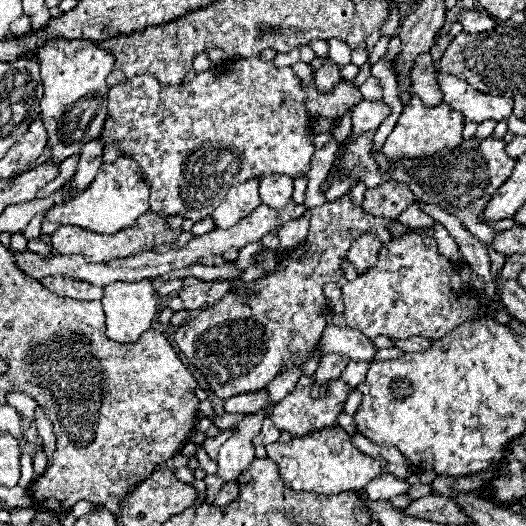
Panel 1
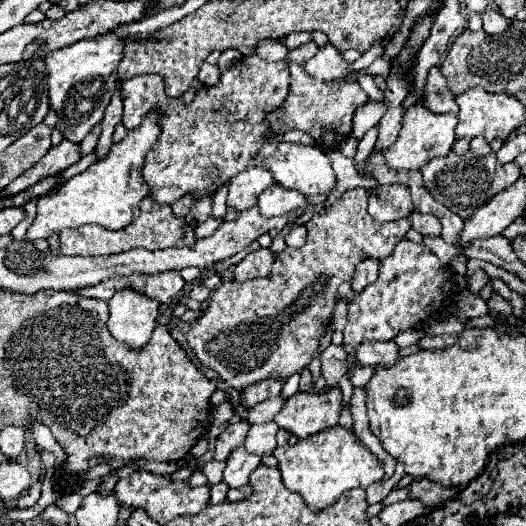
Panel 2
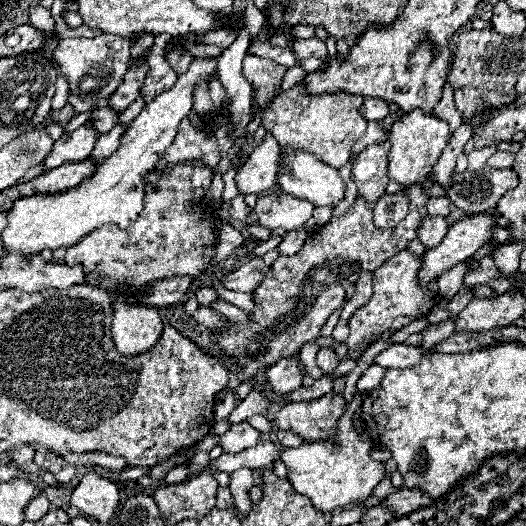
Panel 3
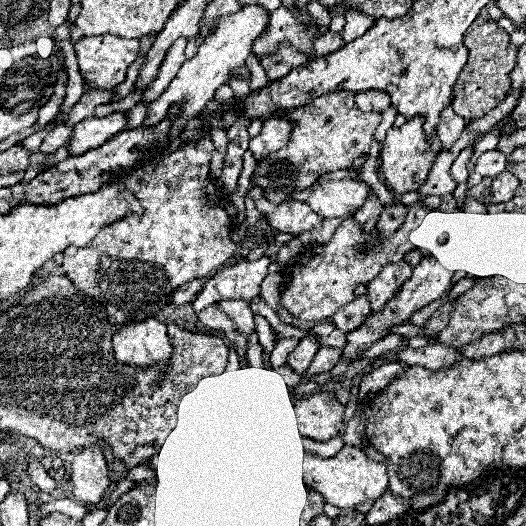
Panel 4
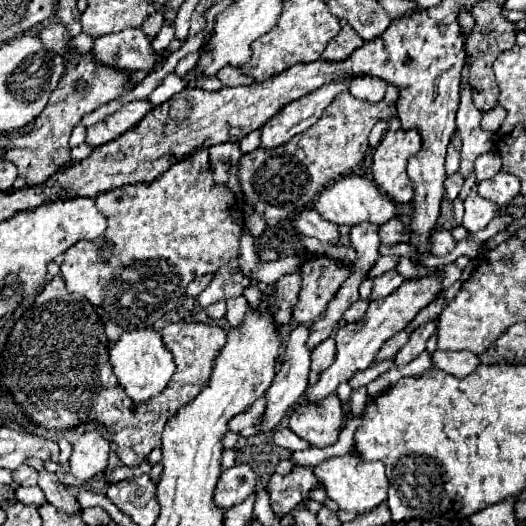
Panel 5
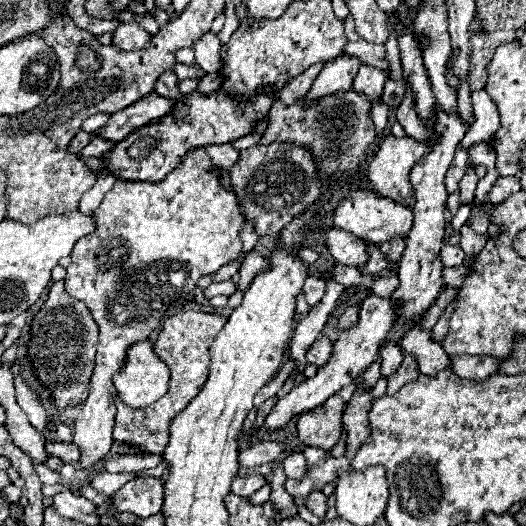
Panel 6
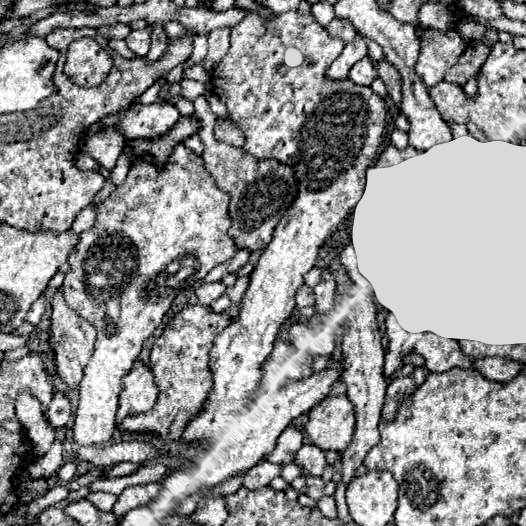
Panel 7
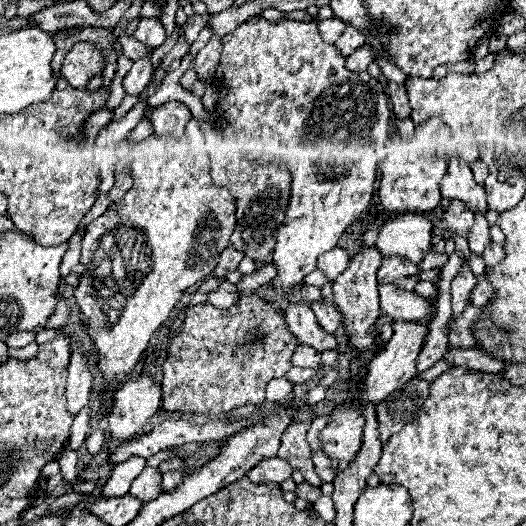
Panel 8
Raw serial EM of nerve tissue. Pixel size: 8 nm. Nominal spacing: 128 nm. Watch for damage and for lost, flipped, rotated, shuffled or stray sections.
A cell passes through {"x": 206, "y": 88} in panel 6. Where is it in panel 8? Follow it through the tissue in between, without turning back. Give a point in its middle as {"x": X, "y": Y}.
{"x": 263, "y": 193}

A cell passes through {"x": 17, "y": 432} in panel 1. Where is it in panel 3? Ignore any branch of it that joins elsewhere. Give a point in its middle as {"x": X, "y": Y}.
{"x": 24, "y": 455}

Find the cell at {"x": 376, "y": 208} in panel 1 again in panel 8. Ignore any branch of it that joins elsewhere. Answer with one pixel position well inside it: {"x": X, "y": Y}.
{"x": 400, "y": 271}

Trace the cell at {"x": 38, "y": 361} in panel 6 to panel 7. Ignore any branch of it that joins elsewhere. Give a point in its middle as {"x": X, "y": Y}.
{"x": 73, "y": 339}

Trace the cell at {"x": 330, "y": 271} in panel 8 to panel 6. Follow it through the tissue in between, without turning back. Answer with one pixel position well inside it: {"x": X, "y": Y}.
{"x": 308, "y": 331}

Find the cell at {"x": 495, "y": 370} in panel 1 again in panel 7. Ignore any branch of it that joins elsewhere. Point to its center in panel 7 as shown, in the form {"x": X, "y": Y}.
{"x": 462, "y": 448}

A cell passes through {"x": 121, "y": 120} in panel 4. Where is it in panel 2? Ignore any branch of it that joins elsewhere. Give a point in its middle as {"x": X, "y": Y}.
{"x": 56, "y": 160}

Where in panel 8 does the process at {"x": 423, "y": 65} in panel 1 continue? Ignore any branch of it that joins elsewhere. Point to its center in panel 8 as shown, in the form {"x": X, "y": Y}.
{"x": 459, "y": 217}

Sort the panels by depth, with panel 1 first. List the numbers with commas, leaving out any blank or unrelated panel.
1, 2, 3, 4, 5, 6, 7, 8

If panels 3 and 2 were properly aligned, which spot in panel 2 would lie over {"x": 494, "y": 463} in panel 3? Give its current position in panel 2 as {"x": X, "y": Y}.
{"x": 494, "y": 463}

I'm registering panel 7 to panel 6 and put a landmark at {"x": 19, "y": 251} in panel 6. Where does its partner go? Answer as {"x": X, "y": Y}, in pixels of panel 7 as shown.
{"x": 16, "y": 255}

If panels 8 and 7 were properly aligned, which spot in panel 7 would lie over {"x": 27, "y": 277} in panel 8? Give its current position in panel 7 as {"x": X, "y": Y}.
{"x": 19, "y": 281}

